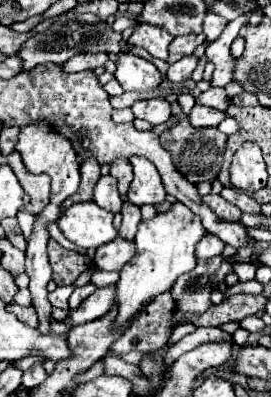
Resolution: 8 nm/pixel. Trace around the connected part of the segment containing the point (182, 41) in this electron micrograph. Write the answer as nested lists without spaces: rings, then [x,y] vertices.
[[[188,34],[188,36],[176,36],[170,44],[170,56],[168,56],[168,64],[174,64],[176,60],[190,56],[200,44],[206,42],[204,34]]]

